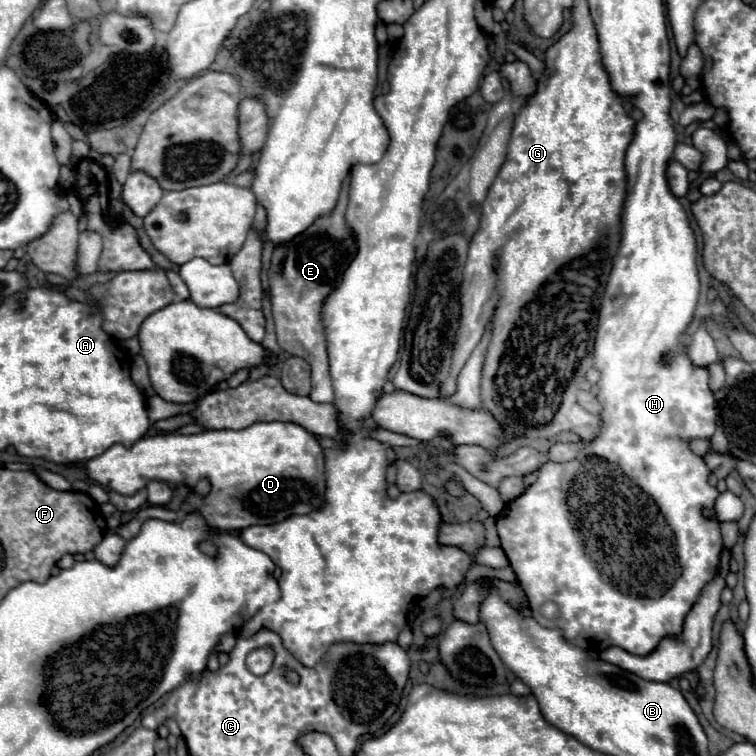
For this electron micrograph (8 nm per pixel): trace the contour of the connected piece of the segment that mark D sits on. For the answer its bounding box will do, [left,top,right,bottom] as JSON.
[88,422,326,530]

